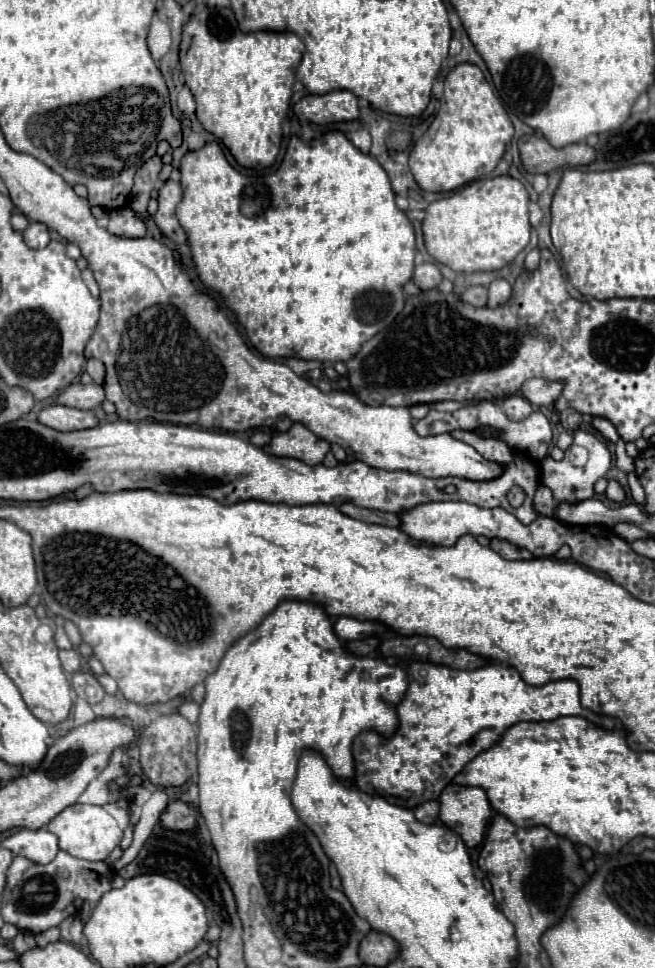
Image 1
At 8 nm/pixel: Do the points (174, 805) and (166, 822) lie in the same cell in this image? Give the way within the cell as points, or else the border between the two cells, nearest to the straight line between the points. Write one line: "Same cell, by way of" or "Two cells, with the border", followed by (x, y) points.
Same cell, by way of (173, 814)

